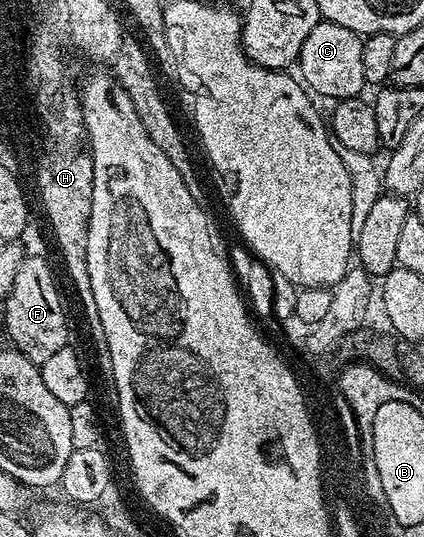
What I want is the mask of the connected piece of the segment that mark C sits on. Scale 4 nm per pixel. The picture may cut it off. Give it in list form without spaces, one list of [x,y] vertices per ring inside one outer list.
[[[321,19],[317,27],[309,31],[309,36],[299,52],[297,70],[299,69],[298,76],[302,84],[312,94],[320,93],[323,97],[332,97],[332,102],[335,103],[359,97],[367,85],[361,60],[362,46],[363,37],[360,34],[349,31],[349,27],[341,27],[341,23]]]

